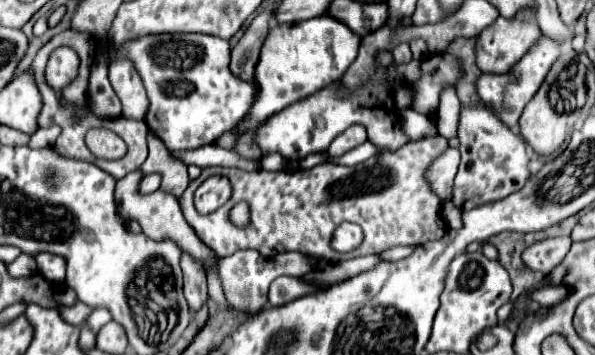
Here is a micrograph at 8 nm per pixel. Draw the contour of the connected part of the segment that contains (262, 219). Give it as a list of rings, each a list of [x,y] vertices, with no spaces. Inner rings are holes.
[[[438,135],[406,143],[396,151],[380,151],[376,157],[354,167],[336,163],[322,163],[312,169],[298,171],[242,171],[232,167],[204,167],[200,177],[189,181],[182,197],[178,197],[178,203],[188,225],[218,255],[230,255],[240,249],[256,249],[260,255],[270,259],[280,251],[300,251],[306,257],[340,263],[354,257],[378,255],[396,245],[428,243],[444,235],[444,223],[440,219],[442,199],[432,191],[424,175],[432,165],[432,159],[442,155],[446,149],[448,141]],[[216,173],[230,179],[234,193],[224,207],[202,217],[194,211],[192,195],[208,175]],[[240,201],[248,203],[250,207],[250,223],[246,227],[236,227],[230,221],[230,211]],[[344,221],[354,221],[364,229],[366,245],[362,251],[340,255],[330,249],[332,231]]]

